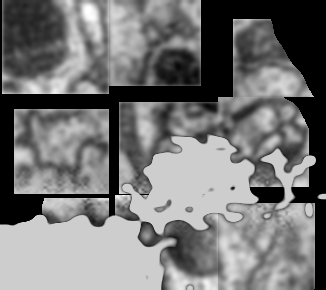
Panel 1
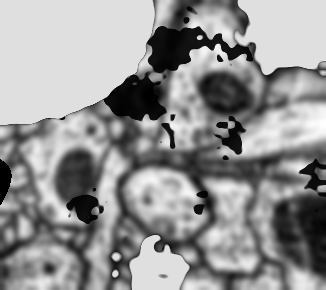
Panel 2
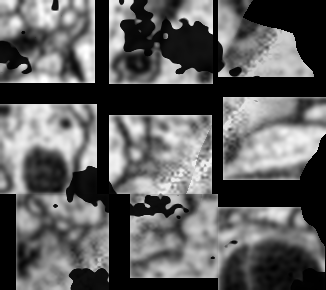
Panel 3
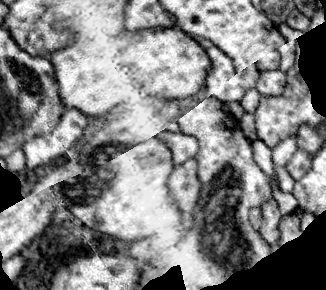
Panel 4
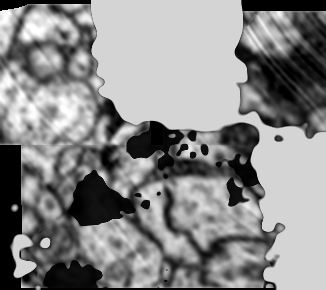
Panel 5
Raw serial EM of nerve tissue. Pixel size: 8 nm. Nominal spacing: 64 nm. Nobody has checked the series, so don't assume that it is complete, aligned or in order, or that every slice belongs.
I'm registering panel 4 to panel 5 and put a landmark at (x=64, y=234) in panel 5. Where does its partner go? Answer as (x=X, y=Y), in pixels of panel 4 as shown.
(x=269, y=9)

